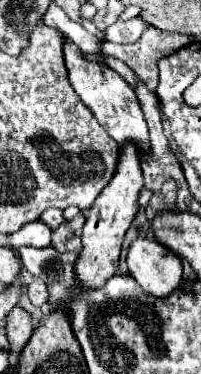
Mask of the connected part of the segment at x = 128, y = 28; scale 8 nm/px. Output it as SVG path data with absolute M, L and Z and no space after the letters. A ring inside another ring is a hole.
M141 17L129 19L129 21L115 21L107 27L105 39L113 43L133 43L139 39L139 35L145 31L147 23Z

